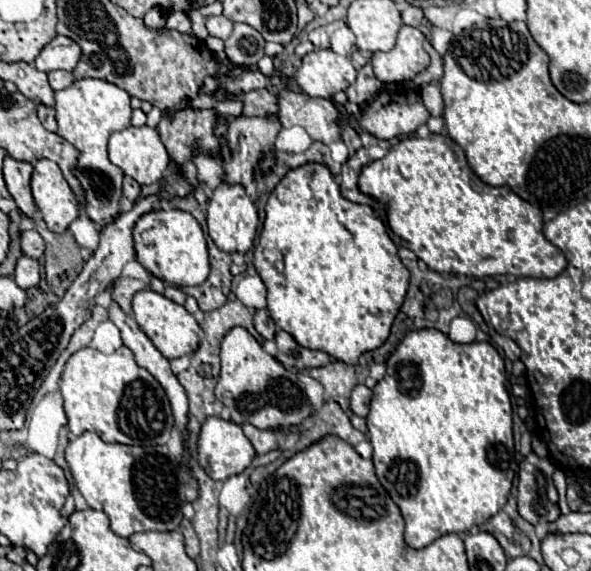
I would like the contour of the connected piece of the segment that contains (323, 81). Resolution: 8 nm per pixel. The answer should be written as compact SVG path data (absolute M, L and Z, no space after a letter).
M317 49L303 57L295 79L309 97L333 97L337 91L345 91L355 77L357 71L347 57L331 49Z

